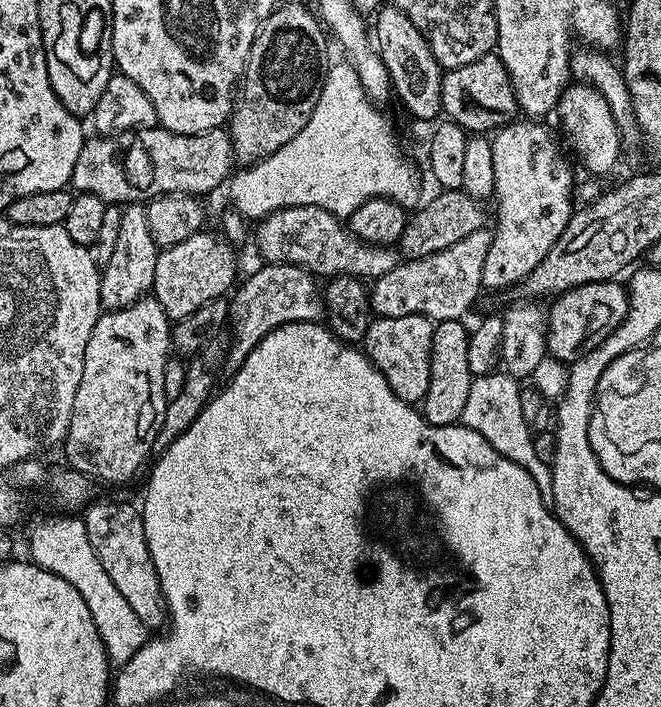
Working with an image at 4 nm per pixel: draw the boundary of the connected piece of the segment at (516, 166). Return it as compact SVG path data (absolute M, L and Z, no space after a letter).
M532 118L505 123L491 137L496 228L490 250L486 250L486 263L482 266L482 285L485 289L493 288L500 292L503 288L515 289L519 286L530 270L534 270L534 266L550 254L550 246L558 242L562 230L566 230L570 222L574 211L572 168L568 165L569 157L560 153L561 141L557 140L544 122Z

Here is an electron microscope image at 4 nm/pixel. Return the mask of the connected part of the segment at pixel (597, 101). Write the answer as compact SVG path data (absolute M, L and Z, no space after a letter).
M569 83L558 105L559 116L560 128L565 136L563 139L566 144L568 139L568 144L572 147L571 155L580 159L581 166L590 175L604 176L619 162L622 141L618 124L610 114L610 106L606 106L606 98L602 98L598 90L594 90L589 84Z

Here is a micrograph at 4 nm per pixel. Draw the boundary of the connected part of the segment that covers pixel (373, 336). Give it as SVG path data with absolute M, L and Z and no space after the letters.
M381 316L373 319L366 330L366 338L362 342L362 351L368 360L386 378L390 390L402 402L413 406L419 405L426 394L426 386L430 386L430 354L432 353L433 321L426 316L407 316L406 318L386 318Z

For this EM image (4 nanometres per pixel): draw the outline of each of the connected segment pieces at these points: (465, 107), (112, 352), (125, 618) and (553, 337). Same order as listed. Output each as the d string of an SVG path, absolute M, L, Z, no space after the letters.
M489 54L466 66L447 69L442 82L442 112L451 123L462 126L469 134L491 133L499 129L506 118L515 117L518 105L514 86L499 55Z
M145 298L100 315L90 334L90 342L86 342L82 382L78 382L78 394L74 394L74 410L62 445L68 459L65 460L67 467L91 476L93 481L105 480L108 484L124 484L135 478L144 459L153 455L152 447L166 414L169 400L164 396L163 372L170 368L168 352L170 321L156 299Z
M76 514L56 515L60 516L48 516L33 526L32 533L28 536L31 563L50 570L50 574L58 574L58 578L66 578L66 582L70 582L70 586L74 586L74 590L82 594L91 616L94 617L94 626L98 626L109 665L123 666L148 641L150 630L144 625L142 618L134 614L130 602L122 598L118 586L114 586L110 574L106 574L106 569L102 567L102 562L98 562L98 554L94 554L94 546L90 546L83 519Z
M616 280L590 282L586 286L562 292L551 301L552 309L547 309L548 318L548 356L553 360L571 362L590 354L626 318L628 313L628 293L623 283Z

